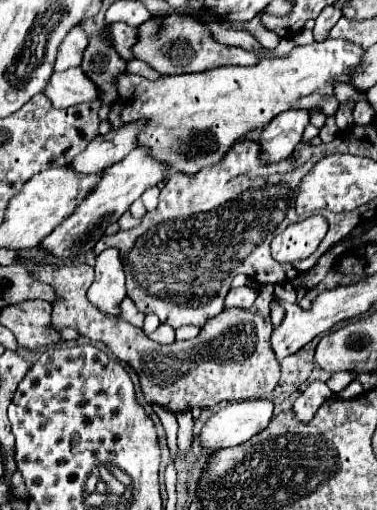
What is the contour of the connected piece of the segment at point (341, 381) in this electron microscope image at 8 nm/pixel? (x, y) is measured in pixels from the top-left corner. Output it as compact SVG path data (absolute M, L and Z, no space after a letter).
M342 371L333 373L326 384L334 394L337 394L345 389L345 387L347 387L356 378L356 373Z

